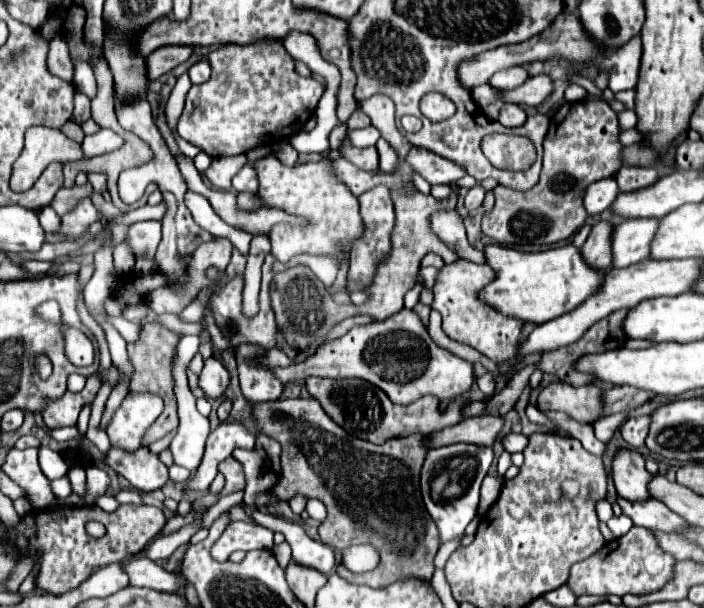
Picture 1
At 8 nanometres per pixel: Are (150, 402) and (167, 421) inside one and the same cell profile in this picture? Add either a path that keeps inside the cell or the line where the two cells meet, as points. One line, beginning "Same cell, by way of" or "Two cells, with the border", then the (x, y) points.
Two cells, with the border (130, 391), (151, 391), (160, 395), (164, 400), (164, 410), (147, 432), (143, 446)

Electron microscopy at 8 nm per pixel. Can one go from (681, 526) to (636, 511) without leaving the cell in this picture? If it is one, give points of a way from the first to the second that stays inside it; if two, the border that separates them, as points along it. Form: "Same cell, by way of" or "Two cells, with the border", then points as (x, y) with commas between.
Same cell, by way of (659, 516)

